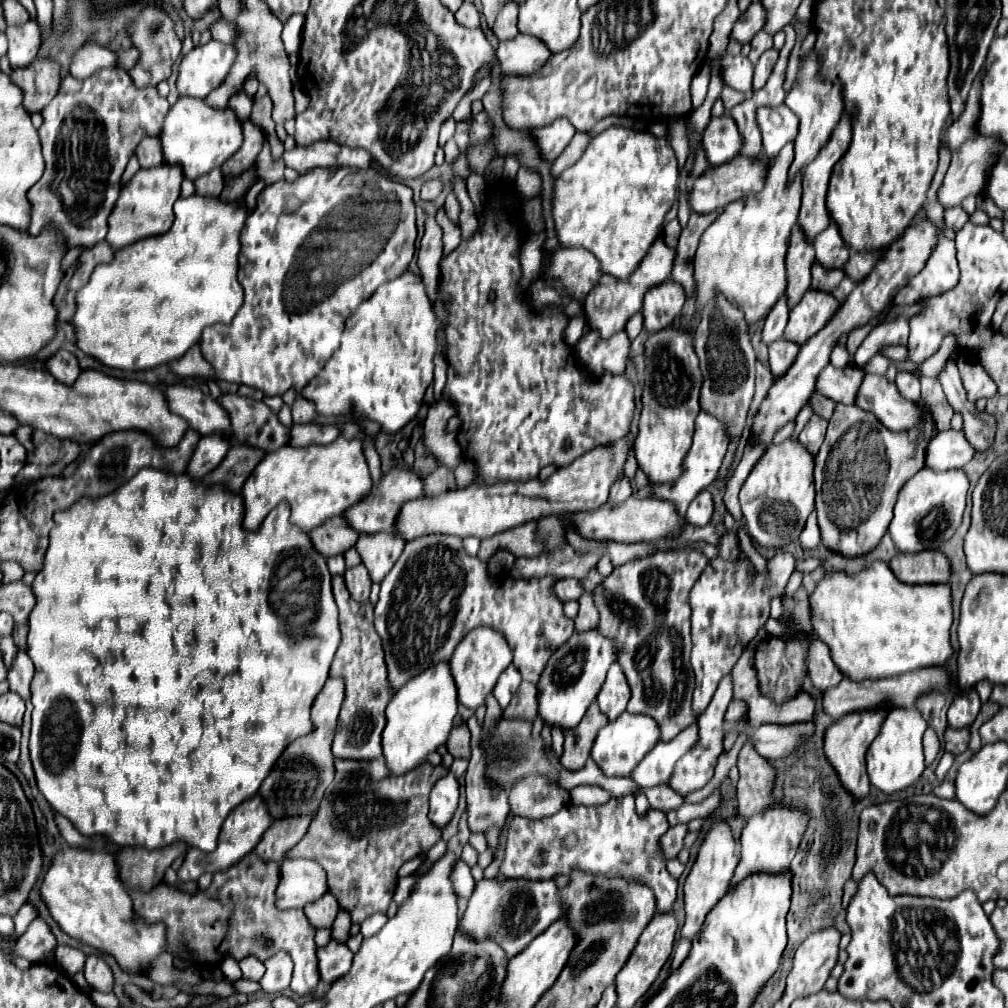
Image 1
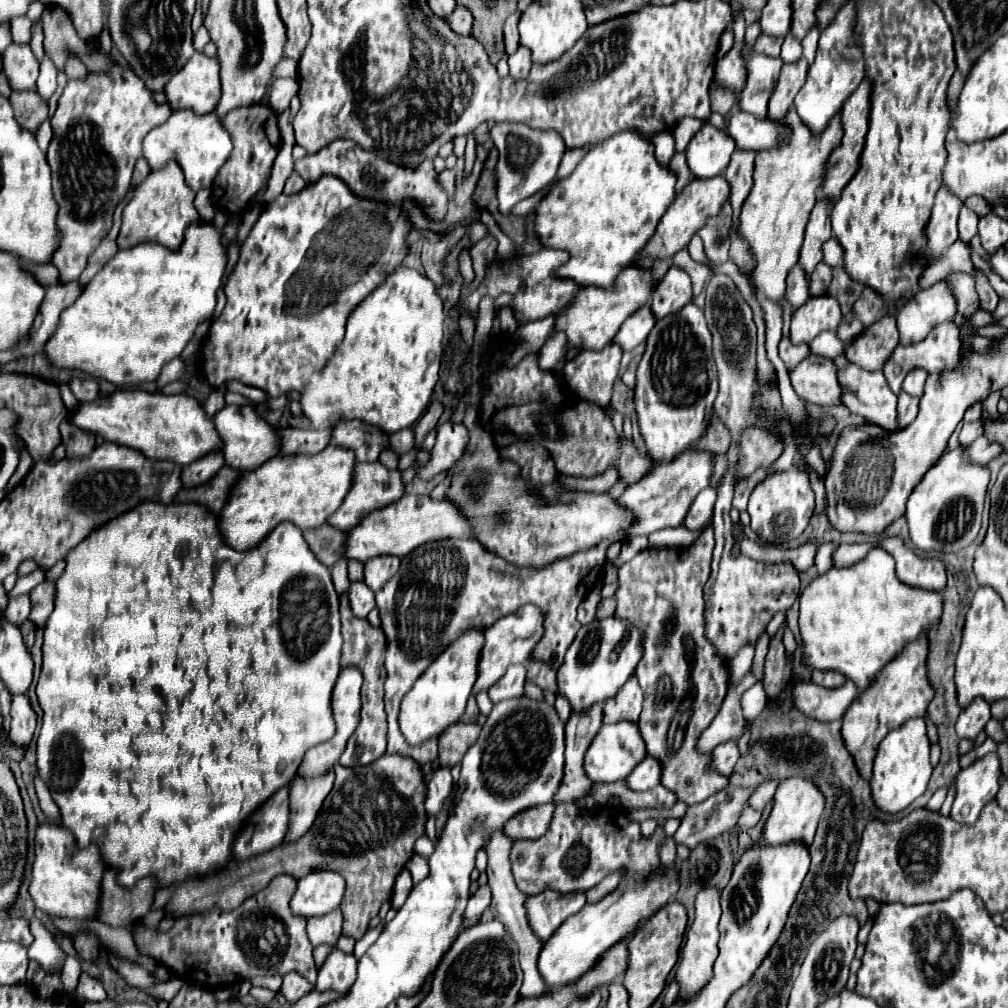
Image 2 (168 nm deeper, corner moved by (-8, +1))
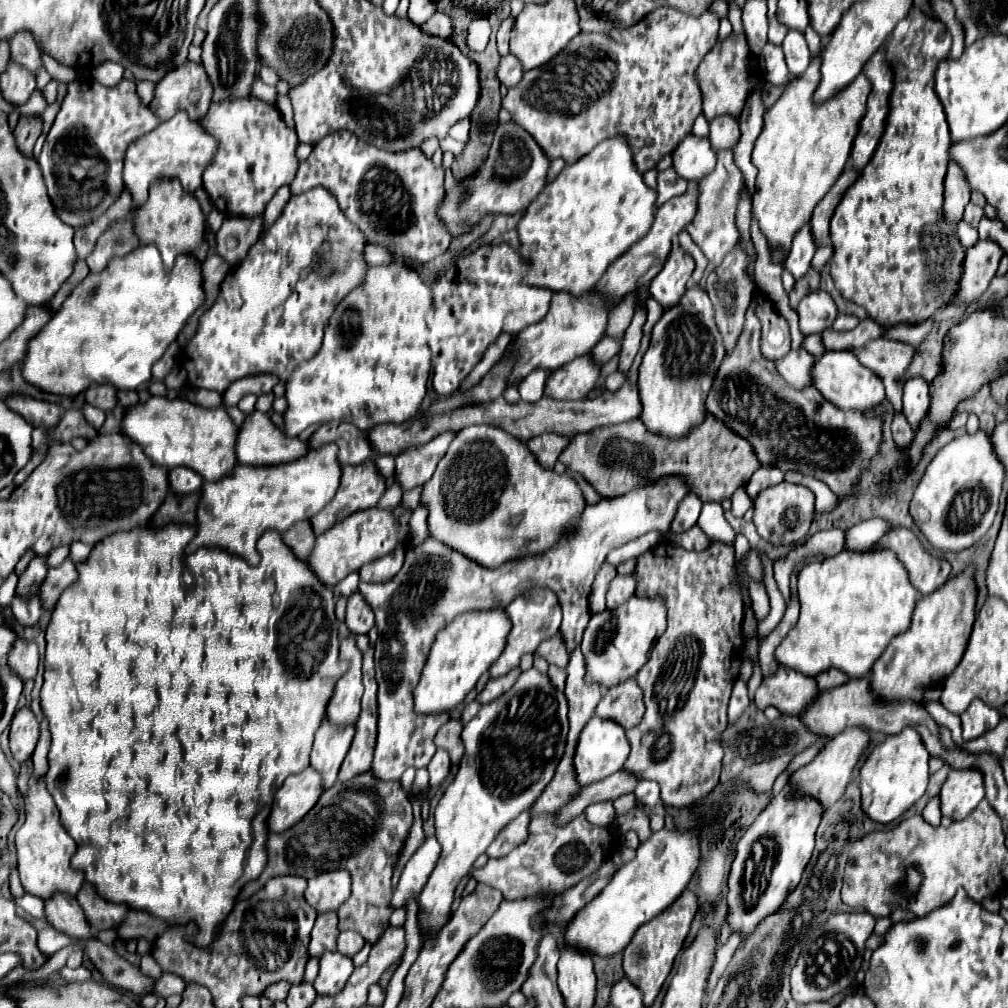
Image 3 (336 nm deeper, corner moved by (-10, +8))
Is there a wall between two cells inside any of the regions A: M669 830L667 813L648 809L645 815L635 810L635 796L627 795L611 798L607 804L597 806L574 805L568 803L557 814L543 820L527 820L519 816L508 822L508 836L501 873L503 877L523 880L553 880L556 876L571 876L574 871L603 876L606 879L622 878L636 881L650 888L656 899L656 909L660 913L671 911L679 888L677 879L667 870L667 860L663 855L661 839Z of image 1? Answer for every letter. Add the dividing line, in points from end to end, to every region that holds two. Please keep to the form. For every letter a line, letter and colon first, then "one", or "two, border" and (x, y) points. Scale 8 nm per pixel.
A: one

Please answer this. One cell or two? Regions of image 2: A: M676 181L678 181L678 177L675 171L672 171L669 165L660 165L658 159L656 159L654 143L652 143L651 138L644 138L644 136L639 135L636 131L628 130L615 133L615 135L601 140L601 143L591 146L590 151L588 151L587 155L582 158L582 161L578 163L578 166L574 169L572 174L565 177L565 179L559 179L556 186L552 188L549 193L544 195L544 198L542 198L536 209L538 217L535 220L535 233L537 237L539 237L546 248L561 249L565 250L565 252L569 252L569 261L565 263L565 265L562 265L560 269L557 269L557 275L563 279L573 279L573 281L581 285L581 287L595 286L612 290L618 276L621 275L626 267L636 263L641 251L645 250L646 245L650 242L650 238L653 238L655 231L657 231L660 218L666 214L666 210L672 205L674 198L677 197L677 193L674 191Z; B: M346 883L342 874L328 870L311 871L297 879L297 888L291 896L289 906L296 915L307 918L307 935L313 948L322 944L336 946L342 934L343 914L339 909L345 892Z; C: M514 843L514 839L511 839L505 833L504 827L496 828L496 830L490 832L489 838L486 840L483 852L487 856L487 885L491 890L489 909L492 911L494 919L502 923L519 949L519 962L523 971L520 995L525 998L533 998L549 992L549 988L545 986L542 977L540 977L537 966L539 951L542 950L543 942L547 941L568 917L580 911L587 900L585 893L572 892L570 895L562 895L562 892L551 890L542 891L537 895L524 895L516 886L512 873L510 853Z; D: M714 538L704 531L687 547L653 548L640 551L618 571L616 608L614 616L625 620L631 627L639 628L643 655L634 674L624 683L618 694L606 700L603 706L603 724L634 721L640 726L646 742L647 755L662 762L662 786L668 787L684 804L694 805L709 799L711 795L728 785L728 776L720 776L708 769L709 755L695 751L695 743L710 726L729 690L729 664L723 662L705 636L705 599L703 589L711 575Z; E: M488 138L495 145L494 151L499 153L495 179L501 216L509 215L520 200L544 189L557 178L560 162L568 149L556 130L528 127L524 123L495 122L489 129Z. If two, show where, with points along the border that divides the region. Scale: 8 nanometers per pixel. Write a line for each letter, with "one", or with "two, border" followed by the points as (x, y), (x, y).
A: one
B: two, border (338, 908), (336, 907), (325, 914), (309, 916), (307, 918)
C: two, border (527, 896), (523, 900), (527, 922), (530, 929), (542, 942)
D: two, border (632, 674), (637, 678), (643, 694), (642, 709), (639, 712), (637, 721)
E: one

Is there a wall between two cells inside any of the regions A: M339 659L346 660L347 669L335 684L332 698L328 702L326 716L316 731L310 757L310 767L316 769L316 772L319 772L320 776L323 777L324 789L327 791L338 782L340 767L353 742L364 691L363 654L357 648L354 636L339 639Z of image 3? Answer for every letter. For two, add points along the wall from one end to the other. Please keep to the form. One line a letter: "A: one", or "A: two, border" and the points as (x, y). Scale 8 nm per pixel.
A: two, border (325, 716), (335, 724), (354, 725)

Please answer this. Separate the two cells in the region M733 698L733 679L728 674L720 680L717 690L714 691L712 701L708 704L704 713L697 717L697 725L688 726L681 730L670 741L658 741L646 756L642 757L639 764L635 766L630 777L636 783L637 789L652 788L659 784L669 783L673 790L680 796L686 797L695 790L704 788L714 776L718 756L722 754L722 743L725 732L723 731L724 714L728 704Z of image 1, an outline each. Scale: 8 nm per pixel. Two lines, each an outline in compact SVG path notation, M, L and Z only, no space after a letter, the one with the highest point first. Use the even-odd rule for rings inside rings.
M728 674L720 680L717 690L714 691L712 701L708 704L704 713L697 717L697 728L699 728L698 743L690 748L681 760L675 764L674 772L670 777L669 786L678 792L680 796L686 797L695 790L704 788L714 776L718 756L722 754L722 743L724 742L725 732L723 731L724 714L728 708L728 704L733 698L733 679L732 675Z
M693 725L681 730L670 741L658 741L630 773L637 789L642 791L645 788L669 783L675 764L698 743L698 740L699 728Z

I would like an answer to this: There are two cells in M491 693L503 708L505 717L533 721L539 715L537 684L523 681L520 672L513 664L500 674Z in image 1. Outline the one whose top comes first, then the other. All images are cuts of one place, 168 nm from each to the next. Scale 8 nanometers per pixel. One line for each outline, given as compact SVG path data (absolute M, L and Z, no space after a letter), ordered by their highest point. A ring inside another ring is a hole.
M513 664L500 674L491 693L503 710L507 709L510 701L515 697L515 692L518 691L518 686L520 686L521 682L523 682L522 676Z
M528 681L521 682L515 697L510 701L509 706L504 710L505 717L517 717L536 719L538 713L538 688L537 684Z

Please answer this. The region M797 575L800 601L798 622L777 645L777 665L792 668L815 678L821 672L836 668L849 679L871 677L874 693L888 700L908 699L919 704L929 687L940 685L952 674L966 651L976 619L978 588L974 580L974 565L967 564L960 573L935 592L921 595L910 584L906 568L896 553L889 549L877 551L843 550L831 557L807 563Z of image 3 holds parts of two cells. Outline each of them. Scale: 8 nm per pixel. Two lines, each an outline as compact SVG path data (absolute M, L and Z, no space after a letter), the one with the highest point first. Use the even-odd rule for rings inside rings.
M845 549L836 556L819 558L803 567L797 575L800 615L795 626L777 645L777 665L792 668L811 678L832 668L841 670L849 679L870 676L873 665L889 642L908 630L916 601L921 597L910 584L906 568L898 560L896 553L889 549L873 552Z
M967 564L935 592L917 599L908 630L891 640L873 665L870 677L874 693L888 700L908 699L919 704L929 687L940 685L952 674L966 651L977 615L974 571L974 565Z

